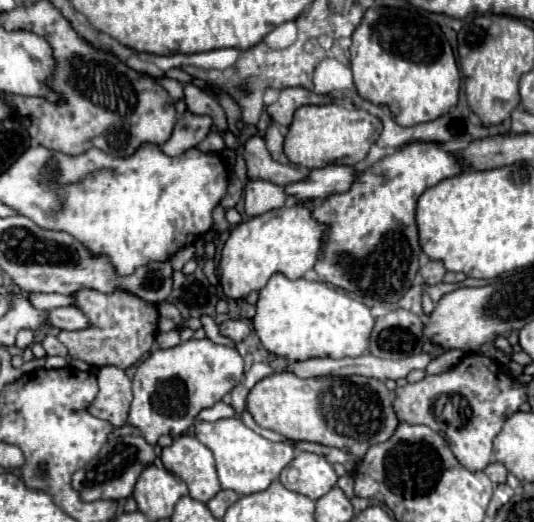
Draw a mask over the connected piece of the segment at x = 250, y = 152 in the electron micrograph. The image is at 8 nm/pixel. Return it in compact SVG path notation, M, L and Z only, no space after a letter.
M252 136L244 148L242 148L242 156L246 160L248 166L248 176L252 180L268 180L280 186L288 186L294 182L302 182L308 172L298 170L296 166L284 166L278 164L276 160L272 160L270 152L266 150L266 144L260 136Z

